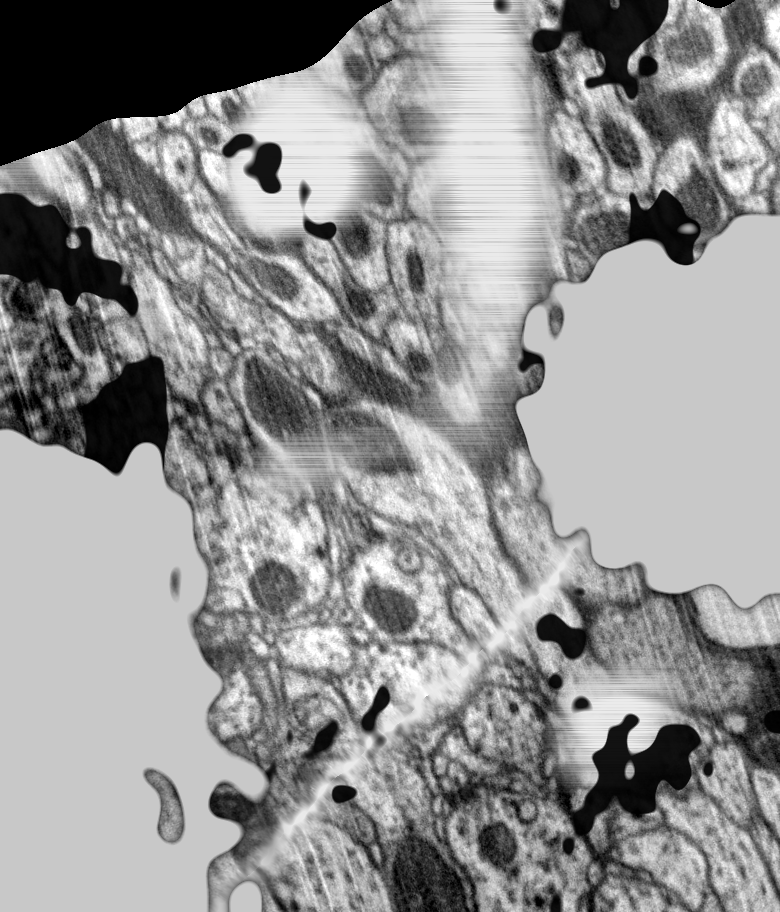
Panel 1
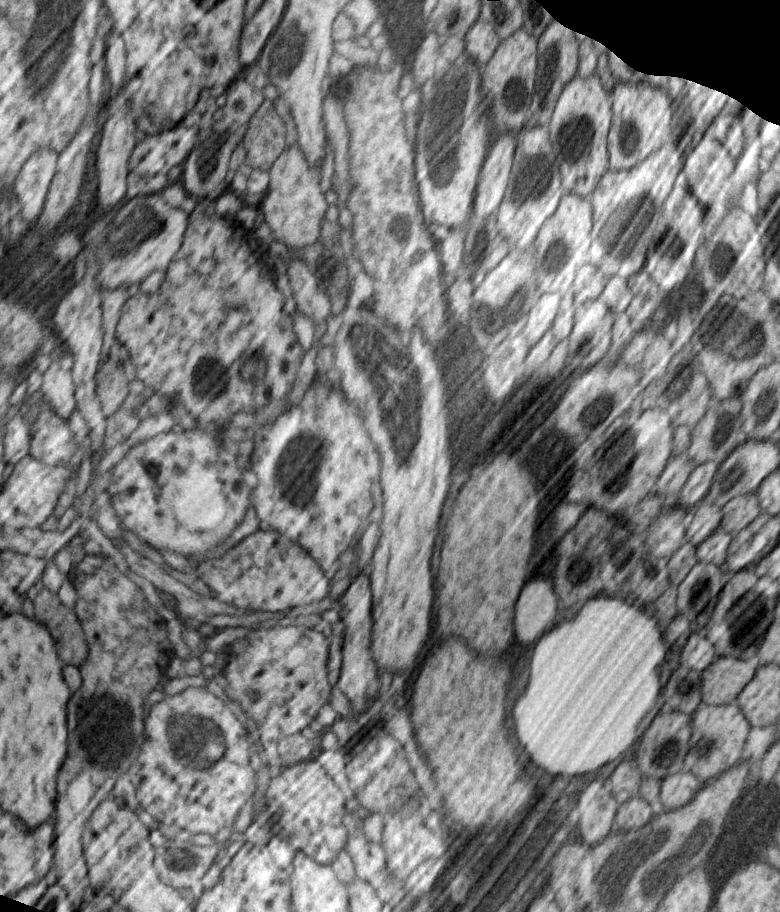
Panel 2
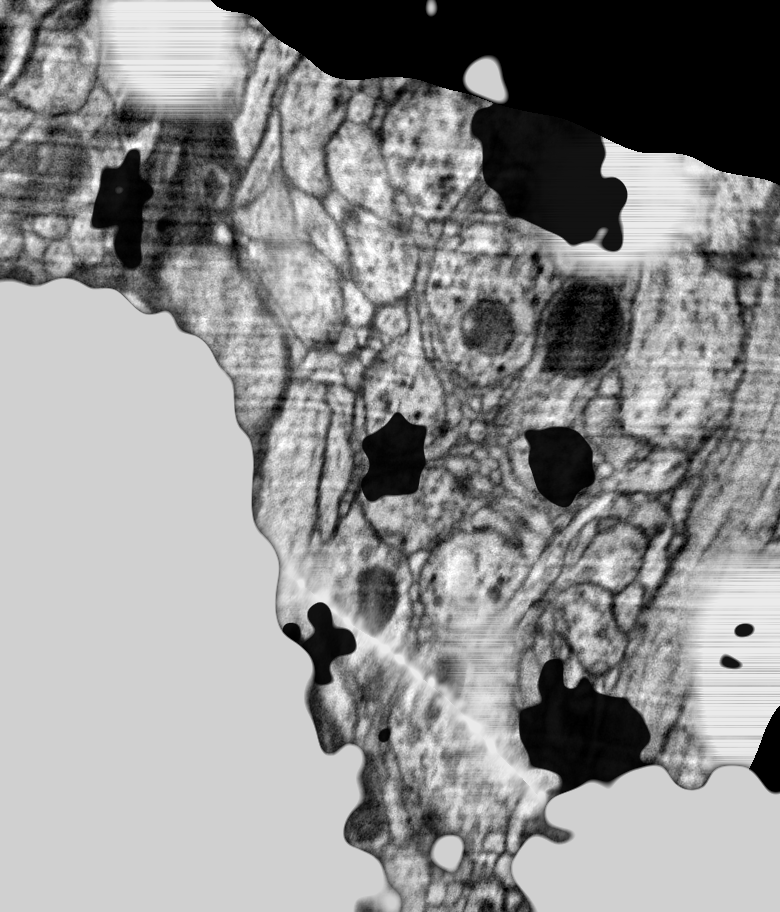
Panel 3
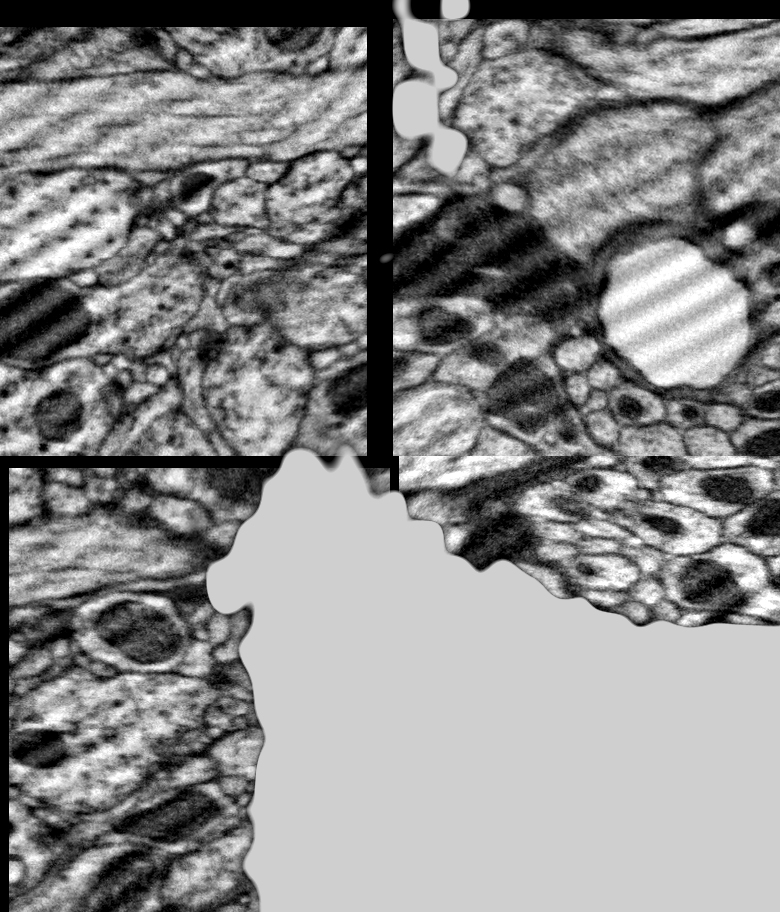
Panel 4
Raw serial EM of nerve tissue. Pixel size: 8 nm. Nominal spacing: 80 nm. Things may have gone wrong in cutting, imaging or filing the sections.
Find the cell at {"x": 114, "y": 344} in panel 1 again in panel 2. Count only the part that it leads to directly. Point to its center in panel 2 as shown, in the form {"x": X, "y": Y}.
{"x": 266, "y": 137}

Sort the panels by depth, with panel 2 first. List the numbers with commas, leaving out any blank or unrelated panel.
2, 3, 4, 1

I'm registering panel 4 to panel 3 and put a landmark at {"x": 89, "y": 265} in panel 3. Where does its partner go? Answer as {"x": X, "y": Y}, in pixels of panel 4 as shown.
{"x": 603, "y": 349}

